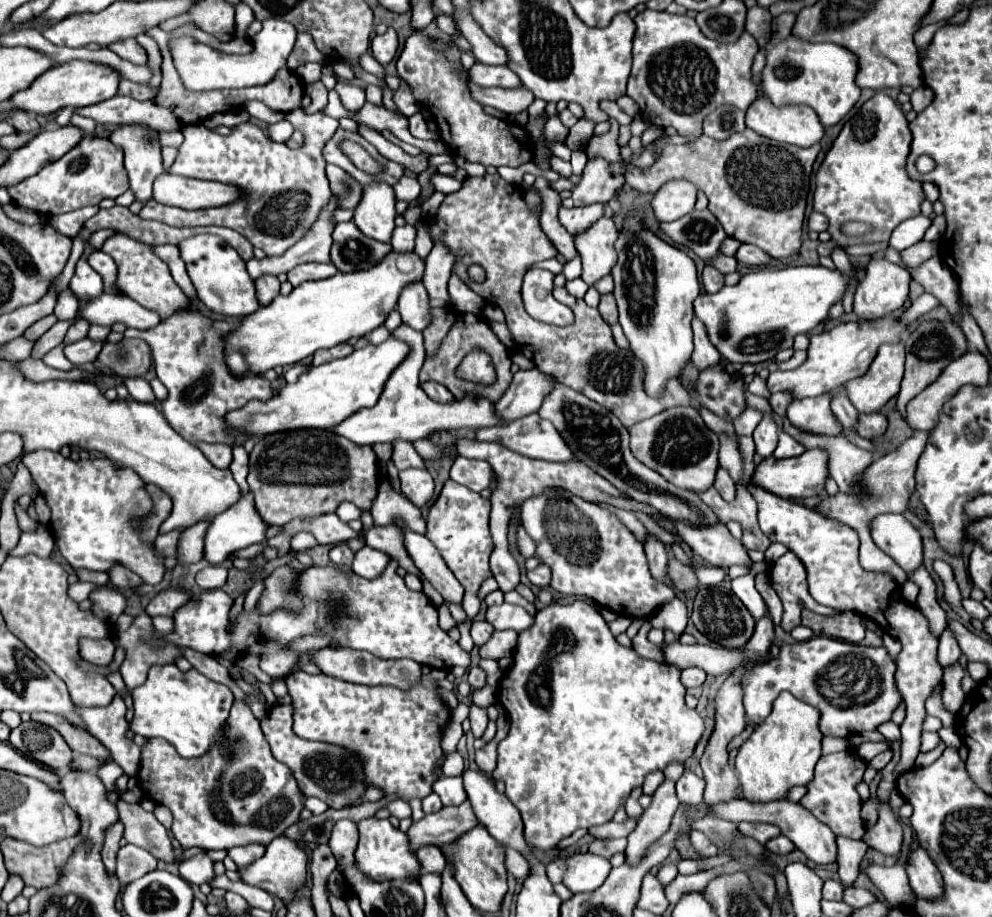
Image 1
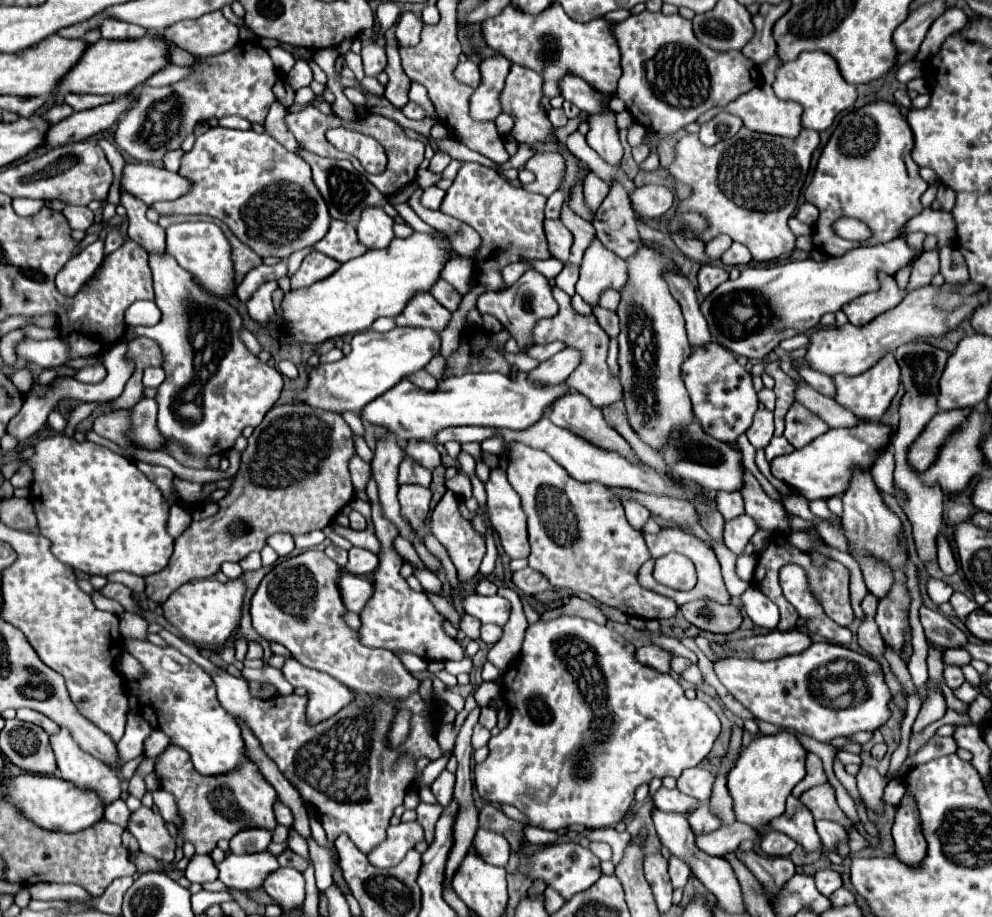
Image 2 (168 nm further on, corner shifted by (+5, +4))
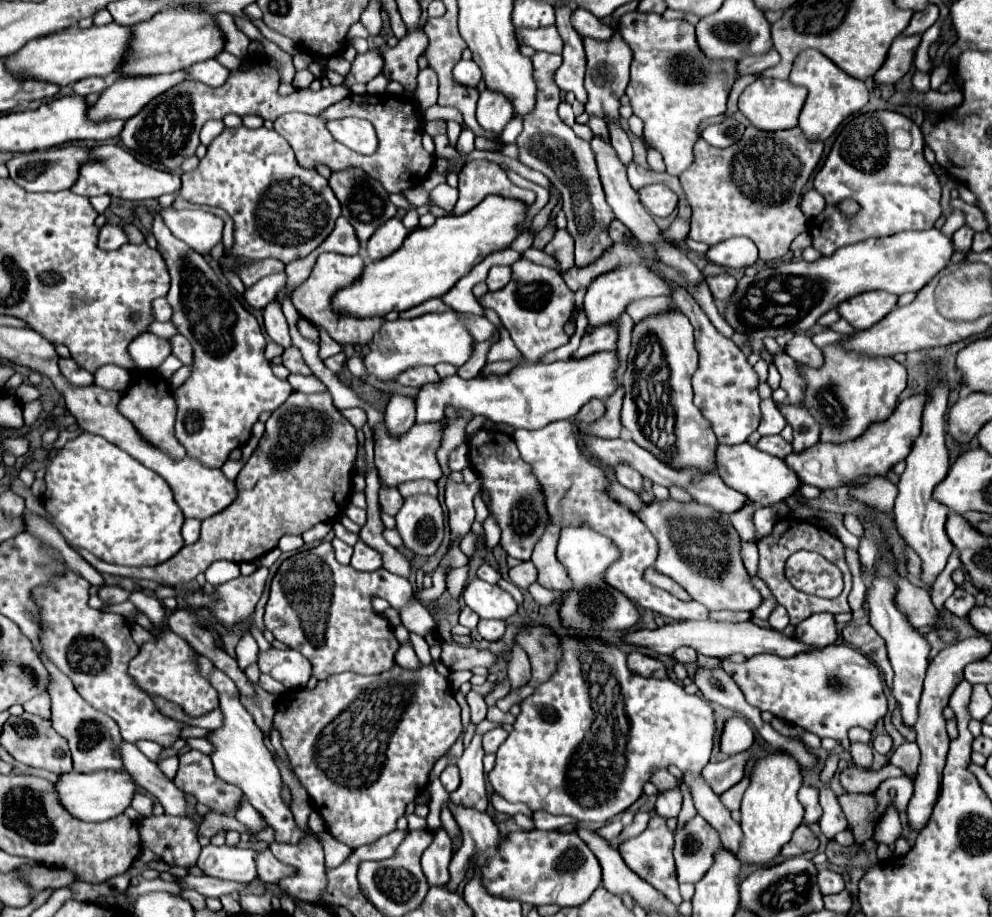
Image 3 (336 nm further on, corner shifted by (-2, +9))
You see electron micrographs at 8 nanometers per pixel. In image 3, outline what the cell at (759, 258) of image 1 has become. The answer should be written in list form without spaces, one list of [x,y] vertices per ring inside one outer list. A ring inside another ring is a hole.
[[[730,238],[706,252],[706,258],[726,268],[746,268],[758,260],[758,250],[748,238]]]

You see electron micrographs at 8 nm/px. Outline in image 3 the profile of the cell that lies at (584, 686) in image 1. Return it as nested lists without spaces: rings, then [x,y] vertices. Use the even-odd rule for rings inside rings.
[[[566,636],[566,638],[560,638],[560,650],[564,650],[564,662],[560,662],[560,666],[556,666],[556,674],[552,674],[552,678],[548,678],[548,682],[542,682],[540,686],[536,686],[536,690],[526,700],[522,700],[522,704],[520,704],[522,712],[518,714],[518,718],[514,722],[514,730],[508,734],[506,742],[496,752],[494,770],[488,774],[488,782],[492,784],[496,794],[506,798],[508,802],[522,802],[532,812],[542,810],[542,812],[548,812],[548,814],[554,814],[554,816],[558,816],[558,814],[572,816],[580,822],[600,822],[600,824],[604,824],[610,818],[618,816],[620,812],[628,810],[642,796],[644,784],[650,782],[650,778],[656,770],[662,770],[662,768],[668,768],[668,766],[674,764],[682,770],[682,774],[700,774],[702,772],[702,768],[710,760],[712,746],[714,746],[714,734],[716,734],[716,716],[714,716],[714,710],[712,710],[708,700],[704,700],[702,696],[686,694],[684,686],[676,684],[670,678],[654,680],[654,678],[640,678],[638,674],[630,674],[630,670],[626,666],[626,654],[616,644],[608,644],[600,638]],[[598,718],[602,718],[600,720],[602,722],[602,746],[580,746]]]

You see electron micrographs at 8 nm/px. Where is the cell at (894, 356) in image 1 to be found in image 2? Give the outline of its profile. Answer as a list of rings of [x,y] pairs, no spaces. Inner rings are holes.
[[[889,353],[875,367],[871,367],[869,371],[865,371],[861,375],[855,375],[855,377],[849,377],[849,375],[833,375],[833,383],[835,383],[835,389],[837,389],[833,399],[841,407],[849,409],[861,421],[879,421],[881,415],[891,405],[891,399],[899,391],[899,377],[901,377],[901,369],[899,369],[893,353]]]

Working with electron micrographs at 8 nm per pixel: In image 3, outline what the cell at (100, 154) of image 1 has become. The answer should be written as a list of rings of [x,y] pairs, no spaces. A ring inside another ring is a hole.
[[[60,146],[60,148],[50,148],[50,150],[36,150],[28,154],[18,154],[12,160],[6,162],[10,170],[10,178],[24,190],[28,192],[58,192],[70,188],[76,178],[80,168],[90,162],[90,150],[84,146]]]

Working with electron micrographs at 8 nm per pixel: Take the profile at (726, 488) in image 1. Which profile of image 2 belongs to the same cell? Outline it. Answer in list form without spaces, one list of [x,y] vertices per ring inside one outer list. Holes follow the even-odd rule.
[[[719,491],[717,493],[717,511],[723,515],[725,521],[731,521],[731,519],[735,519],[739,515],[745,515],[741,493]]]

